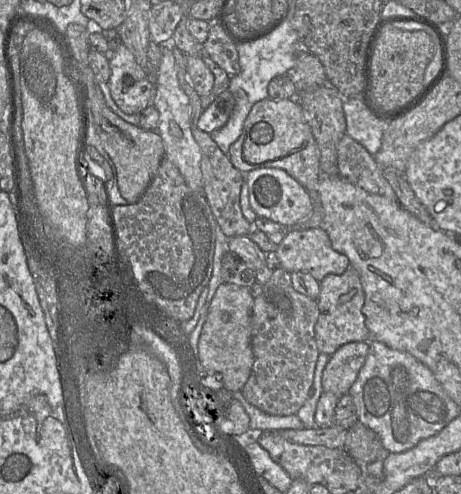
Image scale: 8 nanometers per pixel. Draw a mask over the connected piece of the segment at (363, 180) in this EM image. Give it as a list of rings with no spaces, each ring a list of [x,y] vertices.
[[[345,134],[337,146],[339,176],[367,192],[397,200],[381,167],[359,142]]]

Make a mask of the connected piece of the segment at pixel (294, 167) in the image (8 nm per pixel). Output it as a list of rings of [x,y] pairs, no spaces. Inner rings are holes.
[[[266,98],[255,103],[245,120],[240,137],[231,145],[228,156],[232,164],[244,174],[260,168],[285,170],[307,190],[313,203],[312,214],[307,219],[291,226],[290,229],[322,228],[324,210],[318,191],[320,182],[320,151],[303,109],[296,99],[273,100]]]

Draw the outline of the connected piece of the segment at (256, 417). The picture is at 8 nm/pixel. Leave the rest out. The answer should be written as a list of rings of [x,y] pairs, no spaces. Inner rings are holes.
[[[241,391],[232,392],[250,418],[249,428],[262,431],[302,429],[304,425],[297,415],[277,416],[268,414],[250,404]]]

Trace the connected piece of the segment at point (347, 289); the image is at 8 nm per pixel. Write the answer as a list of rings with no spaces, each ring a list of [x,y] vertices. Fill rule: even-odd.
[[[351,266],[341,275],[329,274],[320,281],[320,292],[316,299],[319,317],[314,328],[315,341],[320,353],[332,355],[344,344],[372,340],[362,313],[364,301],[359,273]]]

